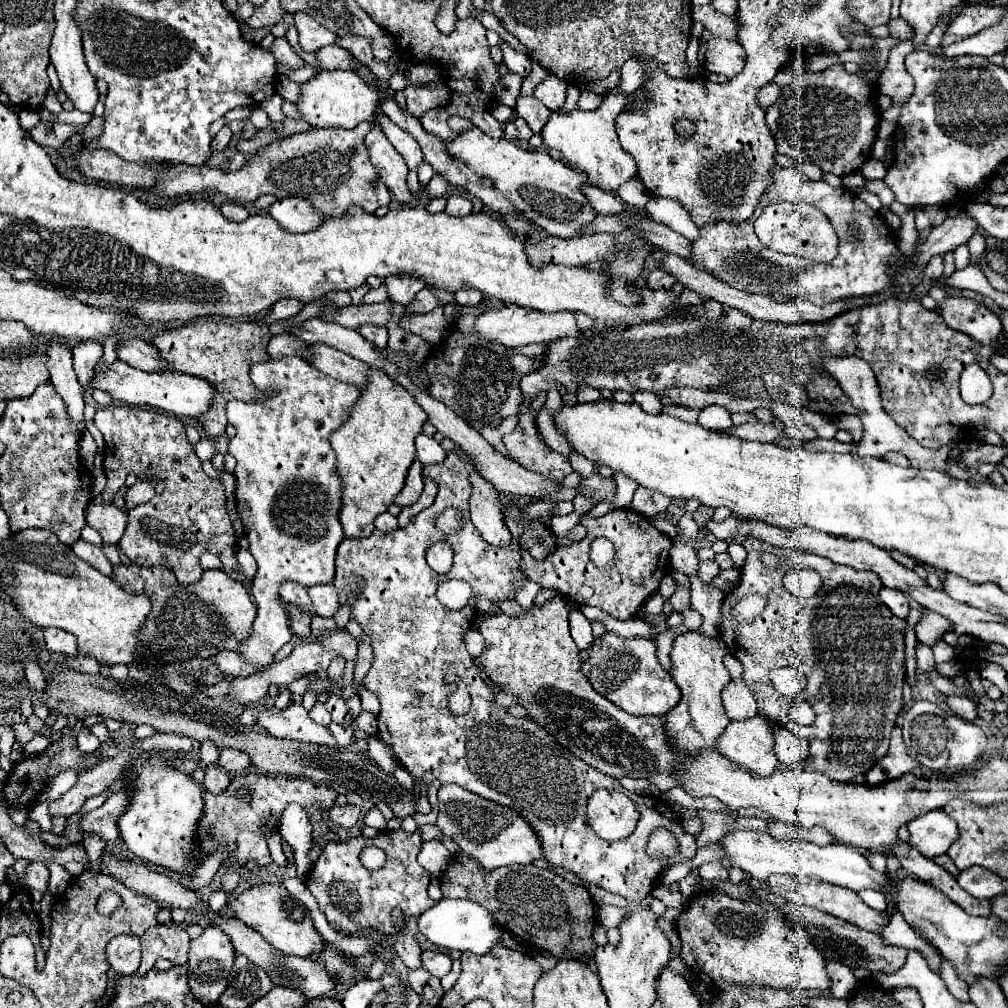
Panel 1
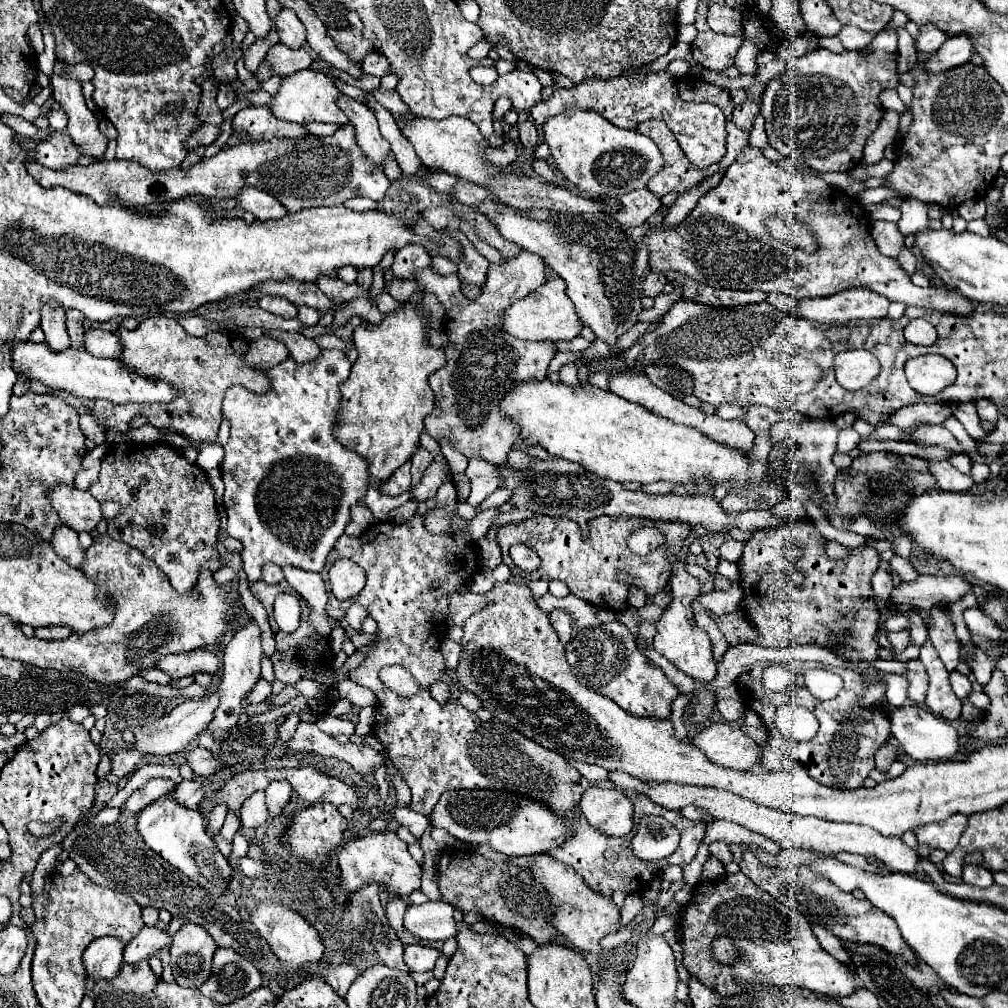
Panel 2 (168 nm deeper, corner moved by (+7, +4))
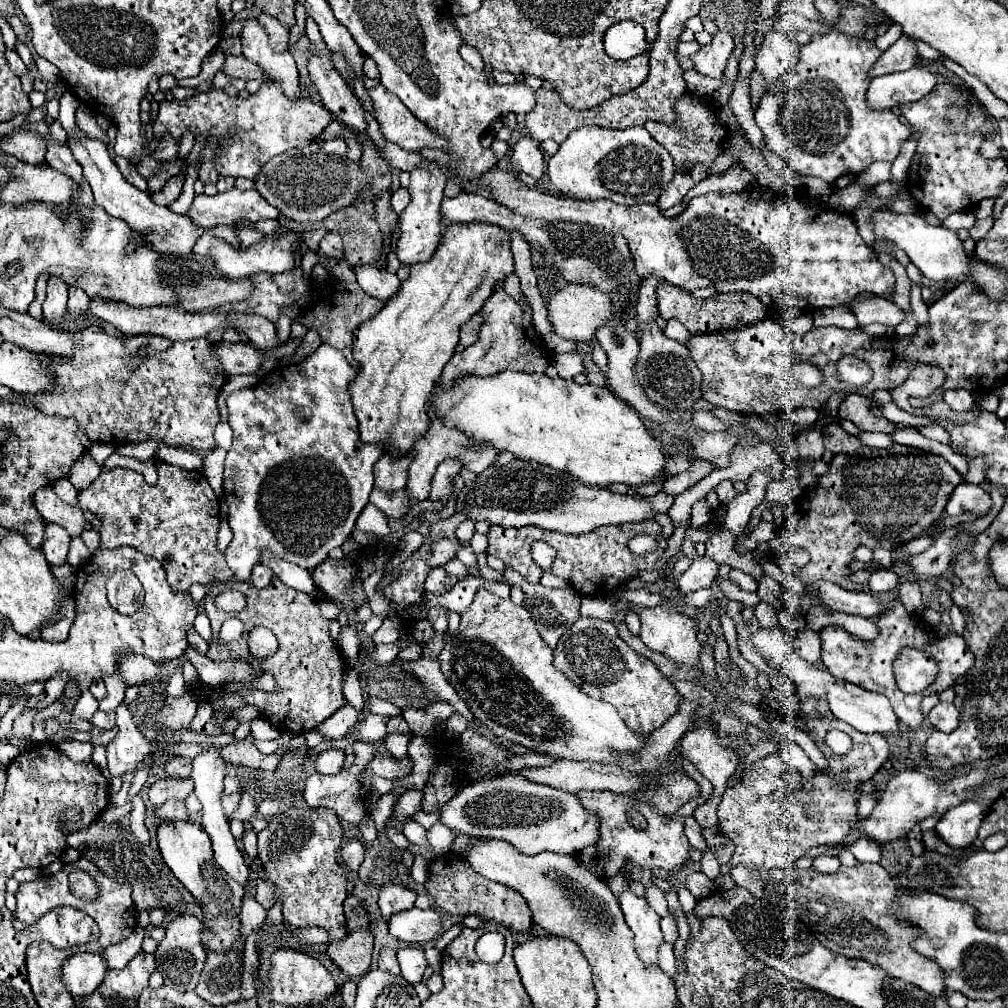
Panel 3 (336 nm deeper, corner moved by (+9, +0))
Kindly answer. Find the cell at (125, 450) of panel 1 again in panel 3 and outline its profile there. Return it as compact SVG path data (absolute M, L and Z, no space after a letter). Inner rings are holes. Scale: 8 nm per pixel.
M161 460L157 468L159 480L155 486L149 486L143 474L135 470L117 468L101 472L87 490L79 492L79 506L101 516L101 546L117 548L127 544L153 556L165 568L173 592L187 592L193 582L229 582L233 572L215 546L219 500L207 478L203 472L187 472Z

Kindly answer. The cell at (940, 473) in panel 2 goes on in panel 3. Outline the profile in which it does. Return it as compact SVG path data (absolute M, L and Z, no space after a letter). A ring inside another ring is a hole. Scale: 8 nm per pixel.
M963 480L953 488L949 502L945 506L945 512L949 516L959 516L963 512L977 512L981 516L989 508L991 508L989 494L979 484L971 484L971 482Z

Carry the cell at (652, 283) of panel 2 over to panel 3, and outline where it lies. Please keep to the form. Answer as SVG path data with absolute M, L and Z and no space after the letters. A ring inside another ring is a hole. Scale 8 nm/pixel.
M661 282L657 286L657 308L665 320L675 318L675 320L683 322L683 326L689 332L707 332L707 330L719 330L719 328L745 326L745 324L763 320L767 316L765 304L759 298L755 298L753 294L729 292L729 294L717 294L715 298L693 298L683 288L677 288L667 282Z

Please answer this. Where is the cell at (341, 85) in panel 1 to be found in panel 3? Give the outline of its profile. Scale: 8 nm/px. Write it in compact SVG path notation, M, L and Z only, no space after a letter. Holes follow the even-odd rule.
M265 82L259 92L249 96L247 100L229 96L219 90L195 94L187 100L163 100L159 102L159 114L153 124L153 132L159 140L165 132L171 132L173 138L179 140L185 130L191 130L195 136L205 130L209 132L209 136L221 136L219 144L225 144L229 148L225 156L215 154L217 172L221 176L243 176L255 180L265 162L289 148L307 146L331 122L333 114L311 96L309 84L301 84L299 98L289 100L285 98L285 94L281 94L281 86L277 86L275 82Z

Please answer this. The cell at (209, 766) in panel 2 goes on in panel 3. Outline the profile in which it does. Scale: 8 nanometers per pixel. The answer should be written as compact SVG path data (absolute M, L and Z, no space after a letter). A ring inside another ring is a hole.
M175 756L165 764L165 772L171 778L189 778L191 774L191 758L183 758L183 756Z

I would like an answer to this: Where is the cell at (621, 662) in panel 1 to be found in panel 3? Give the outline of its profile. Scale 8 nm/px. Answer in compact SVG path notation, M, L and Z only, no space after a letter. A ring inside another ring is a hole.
M581 616L555 646L555 668L561 670L587 696L613 704L623 722L637 734L651 734L665 724L665 718L677 712L681 700L673 684L655 668L655 664L631 650L617 634L611 622Z

